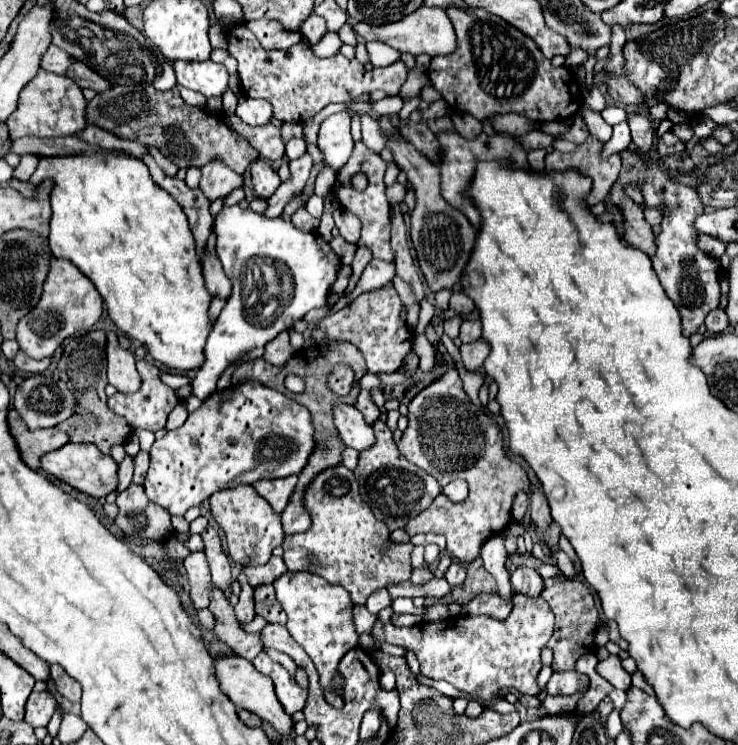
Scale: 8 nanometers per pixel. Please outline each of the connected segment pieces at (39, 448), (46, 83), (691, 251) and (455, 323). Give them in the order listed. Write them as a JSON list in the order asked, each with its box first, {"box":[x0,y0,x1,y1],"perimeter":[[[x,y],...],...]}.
[{"box":[9,407,69,469],"perimeter":[[[13,407],[9,411],[9,427],[11,427],[11,433],[13,433],[17,445],[19,445],[23,461],[31,469],[41,467],[41,457],[45,453],[55,451],[55,449],[63,447],[65,443],[69,443],[69,435],[65,435],[63,431],[59,431],[55,427],[31,431]]]},{"box":[7,69,87,141],"perimeter":[[[41,69],[37,77],[33,77],[33,81],[21,91],[19,107],[7,119],[7,127],[13,141],[25,135],[35,135],[35,137],[75,135],[87,127],[85,109],[87,109],[87,101],[83,97],[81,87],[77,87],[75,81],[69,81],[65,75],[57,75]]]},{"box":[627,113,721,337],"perimeter":[[[629,113],[627,121],[631,125],[633,143],[637,145],[639,151],[643,151],[647,155],[645,157],[645,177],[641,183],[643,207],[655,207],[655,209],[663,211],[661,233],[655,237],[657,251],[653,257],[653,269],[655,269],[663,289],[667,291],[667,297],[675,303],[677,311],[681,313],[683,335],[689,337],[689,335],[697,333],[697,327],[705,321],[709,311],[713,311],[719,305],[721,265],[711,255],[705,255],[697,247],[699,231],[695,227],[695,219],[703,213],[703,203],[699,201],[695,189],[673,181],[671,175],[649,157],[649,151],[655,145],[655,123],[643,113]]]},{"box":[443,317,461,339],"perimeter":[[[451,317],[451,319],[445,319],[443,321],[443,329],[445,329],[445,333],[451,337],[451,339],[455,339],[457,335],[459,335],[459,327],[461,327],[461,317]]]}]

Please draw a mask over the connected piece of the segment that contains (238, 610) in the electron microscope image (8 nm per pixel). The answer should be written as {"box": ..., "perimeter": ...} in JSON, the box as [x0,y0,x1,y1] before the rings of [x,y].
{"box":[235,575,255,623],"perimeter":[[[239,575],[239,583],[241,583],[241,593],[239,593],[239,603],[235,605],[235,615],[241,623],[249,623],[255,617],[253,611],[253,587],[249,585],[245,575]]]}

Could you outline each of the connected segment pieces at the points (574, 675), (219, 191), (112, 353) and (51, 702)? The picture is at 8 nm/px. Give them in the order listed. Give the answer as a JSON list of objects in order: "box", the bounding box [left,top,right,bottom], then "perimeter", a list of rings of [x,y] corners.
[{"box":[547,671,589,695],"perimeter":[[[577,671],[553,673],[553,677],[547,683],[549,695],[573,695],[573,693],[585,693],[587,689],[589,689],[589,677]]]},{"box":[199,161,243,201],"perimeter":[[[213,161],[201,169],[201,185],[199,189],[205,193],[209,201],[225,199],[233,189],[243,187],[243,177],[233,173],[229,167],[221,165],[221,161]]]},{"box":[107,333,141,393],"perimeter":[[[107,333],[107,375],[109,383],[121,393],[135,393],[141,387],[141,375],[135,369],[135,357],[119,345],[117,335]]]},{"box":[25,691,57,727],"perimeter":[[[41,691],[41,693],[31,693],[29,701],[27,701],[27,709],[25,709],[25,721],[33,727],[47,727],[47,723],[53,717],[57,703],[55,697],[49,691]]]}]

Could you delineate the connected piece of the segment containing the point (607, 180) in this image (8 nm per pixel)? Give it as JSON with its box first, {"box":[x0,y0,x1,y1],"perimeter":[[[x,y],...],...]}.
{"box":[545,137,621,205],"perimeter":[[[589,137],[573,153],[549,153],[545,157],[547,173],[577,169],[579,173],[593,179],[593,187],[587,195],[587,205],[601,203],[621,171],[621,153],[603,157],[603,143],[597,137]]]}

